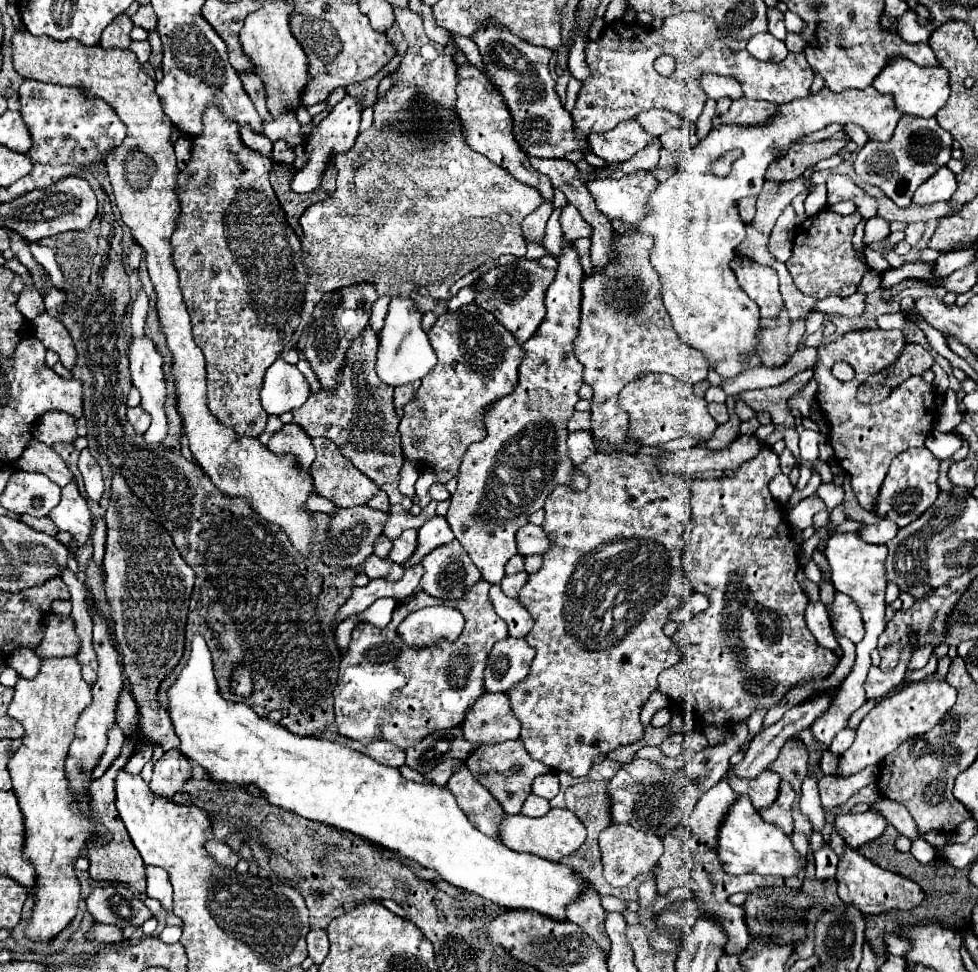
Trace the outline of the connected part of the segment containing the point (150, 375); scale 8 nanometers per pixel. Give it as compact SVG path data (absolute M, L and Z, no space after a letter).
M149 337L143 339L133 339L129 351L129 369L131 369L131 379L133 385L139 389L141 393L141 409L147 411L151 415L151 427L145 433L145 441L149 445L159 445L165 437L167 437L167 417L163 411L163 403L165 403L165 379L163 379L163 357L157 353L153 341Z

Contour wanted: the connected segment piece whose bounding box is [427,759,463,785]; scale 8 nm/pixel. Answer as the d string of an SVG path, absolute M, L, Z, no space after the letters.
M455 759L455 761L445 761L445 763L441 763L441 765L437 765L435 769L431 769L429 773L427 773L427 779L431 779L431 781L435 781L437 785L447 785L447 781L453 777L453 773L455 773L455 767L457 765L461 765L463 761L461 759Z

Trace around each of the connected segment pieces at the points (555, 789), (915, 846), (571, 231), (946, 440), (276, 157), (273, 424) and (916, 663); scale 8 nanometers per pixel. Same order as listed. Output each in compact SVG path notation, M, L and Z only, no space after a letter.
M547 773L547 775L541 775L533 781L533 793L543 797L543 799L553 799L557 793L559 793L559 779L557 779L557 773Z
M919 837L919 839L913 839L911 841L911 855L919 863L929 863L935 857L935 849L923 837Z
M567 203L563 207L559 223L561 223L561 229L563 229L563 237L569 237L569 239L591 237L591 233L593 233L591 225L581 217L581 213L577 211L577 207L571 205L571 203Z
M933 431L933 433L929 433L929 437L925 441L925 447L929 447L929 451L933 451L935 457L947 459L961 447L961 439L957 439L953 433Z
M279 139L273 147L273 153L271 153L271 159L273 161L279 161L279 163L293 163L295 159L295 149L285 141L285 139Z
M269 415L266 429L259 436L259 441L266 445L269 439L273 436L273 434L277 432L279 429L281 429L282 425L283 423L281 422L278 416Z
M925 647L925 649L921 649L921 651L915 651L913 657L911 657L911 661L909 661L907 673L913 673L913 671L917 671L917 669L923 669L923 667L927 665L927 661L929 661L931 651L933 651L933 647Z

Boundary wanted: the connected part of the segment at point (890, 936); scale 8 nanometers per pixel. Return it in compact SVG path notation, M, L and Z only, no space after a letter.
M885 933L885 935L883 935L883 941L885 941L887 951L889 951L891 955L905 955L907 949L909 949L903 941L899 941L899 937L897 937L895 933Z

